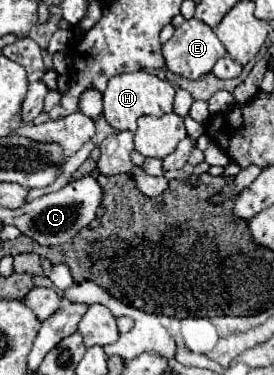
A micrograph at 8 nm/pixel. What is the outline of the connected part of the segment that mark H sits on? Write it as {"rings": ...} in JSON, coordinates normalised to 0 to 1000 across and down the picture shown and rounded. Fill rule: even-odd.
{"rings":[[[500,187],[471,197],[427,197],[398,208],[391,240],[376,245],[376,309],[420,347],[500,347],[500,320],[515,309],[595,309],[631,299],[639,235],[609,213],[580,213],[566,197]]]}

